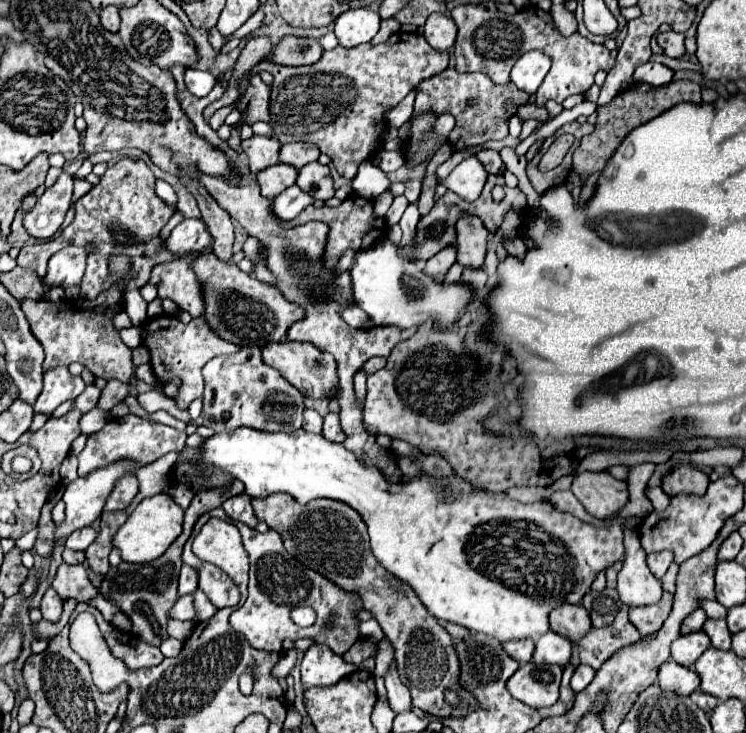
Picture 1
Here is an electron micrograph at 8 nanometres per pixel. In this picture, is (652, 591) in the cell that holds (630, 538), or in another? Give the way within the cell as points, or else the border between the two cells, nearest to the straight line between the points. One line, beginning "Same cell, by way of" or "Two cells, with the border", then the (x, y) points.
Same cell, by way of (643, 584)

